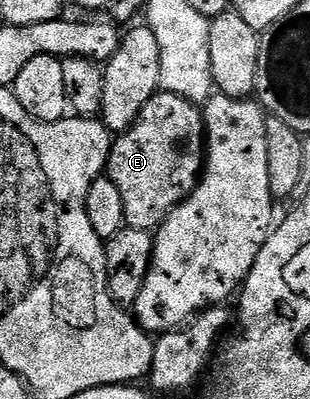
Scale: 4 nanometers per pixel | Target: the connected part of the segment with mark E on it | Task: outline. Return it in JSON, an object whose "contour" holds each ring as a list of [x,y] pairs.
{"contour":[[[159,91],[142,107],[142,113],[134,121],[134,125],[127,128],[111,143],[110,157],[106,159],[105,175],[109,176],[112,182],[116,182],[116,186],[120,190],[120,198],[124,198],[126,213],[146,212],[149,208],[157,206],[158,195],[162,191],[173,190],[173,182],[165,180],[165,176],[170,172],[169,164],[170,159],[174,156],[174,144],[182,144],[183,150],[187,152],[188,163],[194,164],[197,160],[199,163],[200,156],[197,156],[197,152],[201,153],[204,148],[204,116],[199,105],[193,104],[192,101],[171,92]]]}

